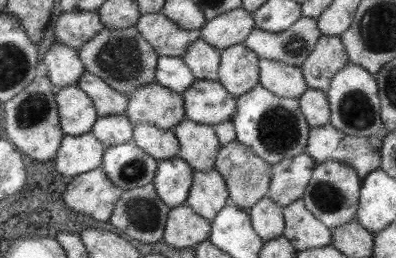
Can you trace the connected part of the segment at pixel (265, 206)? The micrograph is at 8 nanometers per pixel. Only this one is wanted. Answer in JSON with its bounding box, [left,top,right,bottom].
[246,196,283,242]

